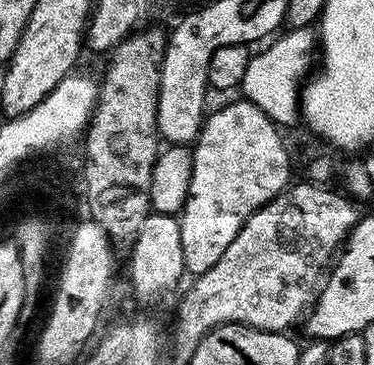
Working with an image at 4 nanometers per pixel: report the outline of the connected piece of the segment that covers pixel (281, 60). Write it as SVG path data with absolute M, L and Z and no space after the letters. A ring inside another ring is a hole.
M309 26L304 28L292 29L283 32L280 36L277 36L274 40L271 40L264 48L264 50L258 52L258 50L251 56L248 63L248 68L244 73L244 79L242 80L240 91L245 100L252 102L260 108L267 117L272 120L278 127L285 127L284 125L292 125L300 119L300 92L302 89L303 81L309 76L309 71L312 61L315 62L316 51L316 35Z

